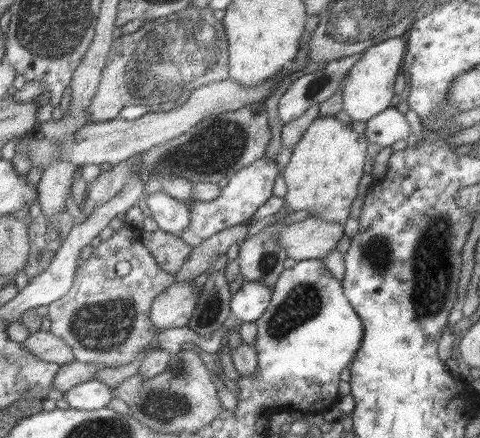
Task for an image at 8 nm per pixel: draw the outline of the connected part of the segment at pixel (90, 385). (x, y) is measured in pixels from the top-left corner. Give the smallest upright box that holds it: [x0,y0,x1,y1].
[63,379,113,411]

